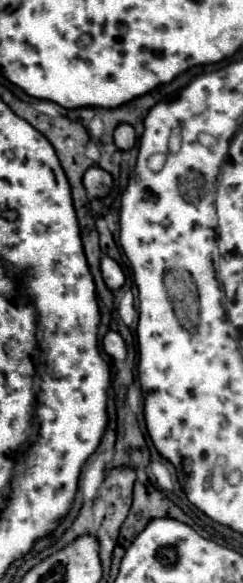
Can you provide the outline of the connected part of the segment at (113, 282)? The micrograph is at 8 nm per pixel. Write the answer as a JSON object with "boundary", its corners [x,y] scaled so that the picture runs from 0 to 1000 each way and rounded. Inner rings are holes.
{"boundary":[[[440,437],[416,441],[416,468],[424,468],[424,479],[432,479],[432,489],[465,499],[465,496],[490,496],[506,485],[514,485],[514,472],[498,465],[498,458]]]}

